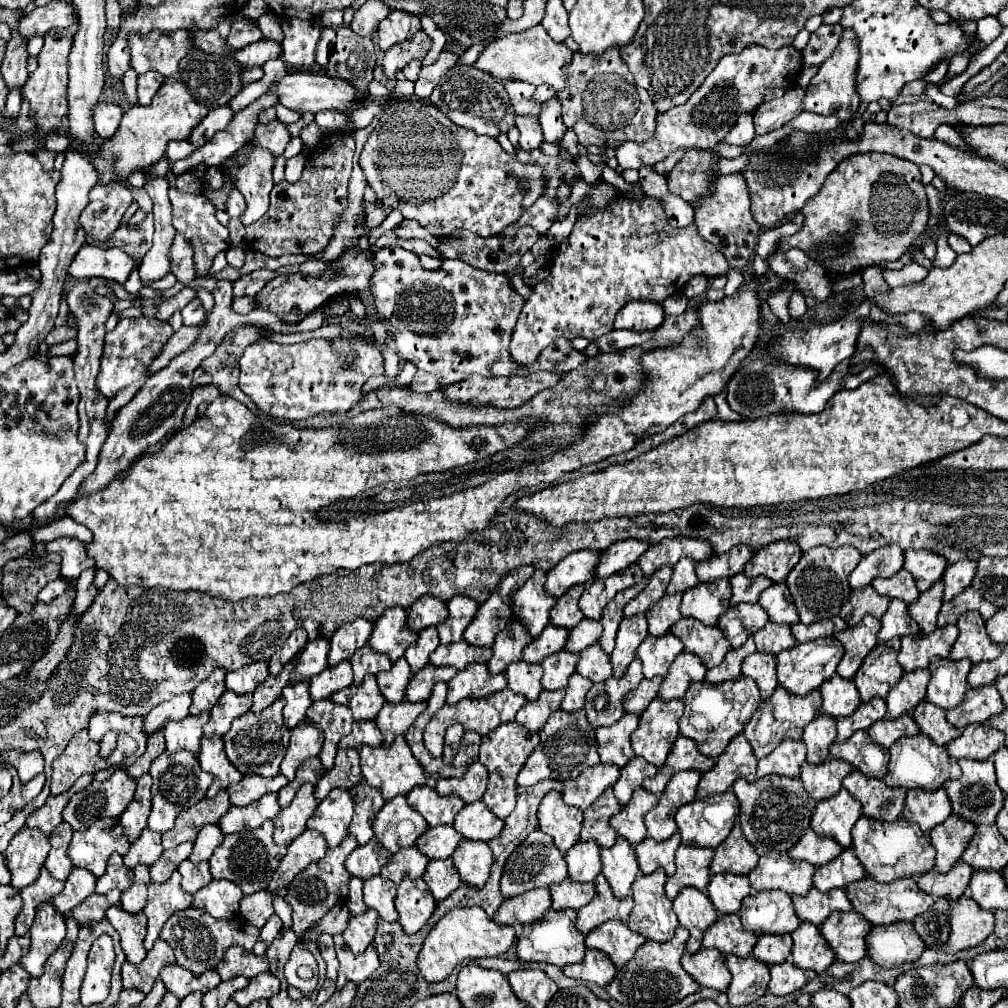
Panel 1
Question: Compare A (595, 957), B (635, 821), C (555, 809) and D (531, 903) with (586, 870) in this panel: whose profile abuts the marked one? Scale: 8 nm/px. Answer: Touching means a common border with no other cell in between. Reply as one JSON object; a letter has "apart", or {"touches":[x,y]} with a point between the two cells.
{"A":"apart","B":"apart","C":{"touches":[571,847]},"D":"apart"}

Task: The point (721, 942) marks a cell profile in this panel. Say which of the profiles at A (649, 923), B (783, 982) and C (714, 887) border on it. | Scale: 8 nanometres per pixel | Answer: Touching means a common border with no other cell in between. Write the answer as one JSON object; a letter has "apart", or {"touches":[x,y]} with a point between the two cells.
{"A":"apart","B":"apart","C":{"touches":[727,913]}}

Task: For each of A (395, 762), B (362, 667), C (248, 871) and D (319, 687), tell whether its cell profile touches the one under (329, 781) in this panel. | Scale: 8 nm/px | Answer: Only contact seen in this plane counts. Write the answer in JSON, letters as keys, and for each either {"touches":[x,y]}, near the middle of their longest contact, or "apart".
{"A":{"touches":[360,765]},"B":"apart","C":"apart","D":"apart"}

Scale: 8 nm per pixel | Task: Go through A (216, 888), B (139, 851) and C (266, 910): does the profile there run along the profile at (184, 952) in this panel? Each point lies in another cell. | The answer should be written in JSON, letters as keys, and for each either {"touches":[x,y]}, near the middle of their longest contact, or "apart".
{"A":{"touches":[213,916]},"B":"apart","C":{"touches":[249,922]}}

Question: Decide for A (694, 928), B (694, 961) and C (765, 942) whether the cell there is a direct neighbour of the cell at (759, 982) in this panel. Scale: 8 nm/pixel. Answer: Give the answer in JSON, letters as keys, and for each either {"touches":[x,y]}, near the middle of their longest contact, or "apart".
{"A":"apart","B":{"touches":[729,973]},"C":{"touches":[759,959]}}

